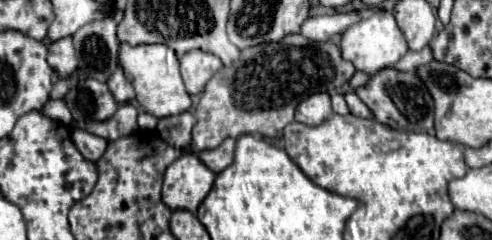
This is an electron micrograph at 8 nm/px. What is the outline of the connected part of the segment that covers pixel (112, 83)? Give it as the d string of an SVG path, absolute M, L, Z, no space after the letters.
M118 67L116 73L108 79L108 87L110 87L114 99L116 99L120 105L124 105L124 103L128 103L128 101L134 101L134 89L132 89L132 83L124 77L124 73L122 73L120 67Z

